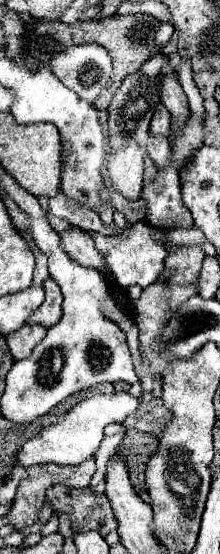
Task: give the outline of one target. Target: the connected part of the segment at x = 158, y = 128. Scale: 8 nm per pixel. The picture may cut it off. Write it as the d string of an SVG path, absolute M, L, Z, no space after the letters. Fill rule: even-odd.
M160 103L156 107L156 113L152 117L152 123L150 123L150 133L154 137L168 137L168 131L170 131L170 113L168 109Z

